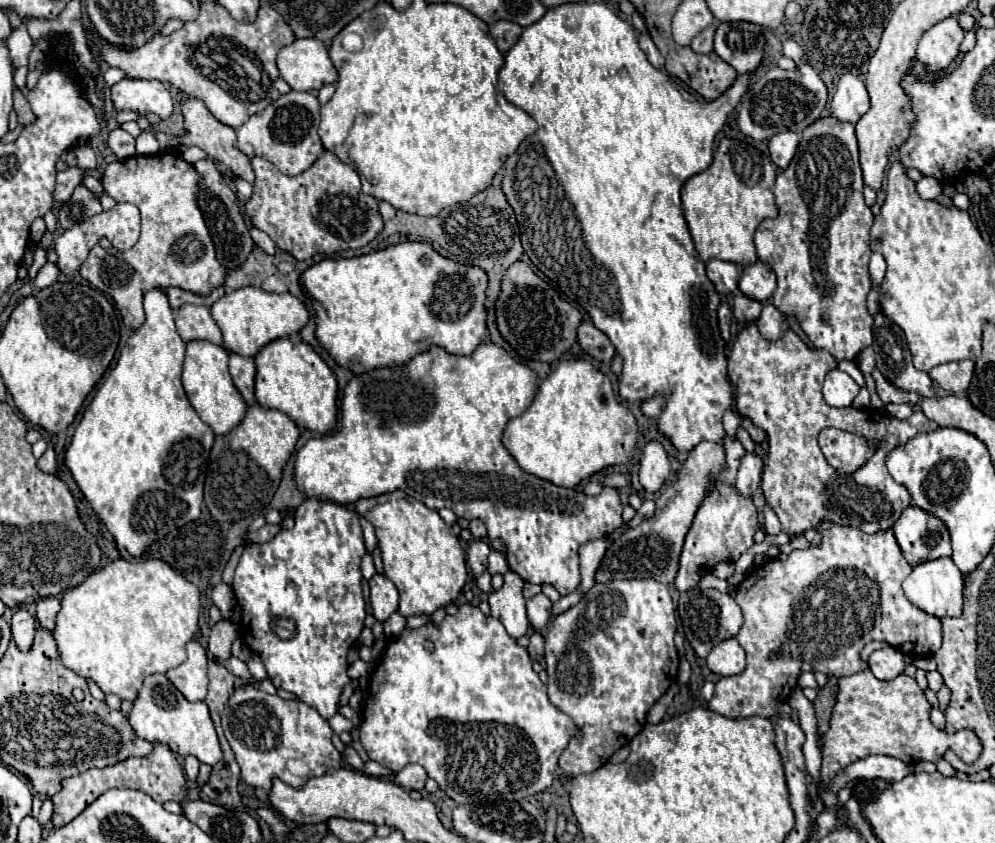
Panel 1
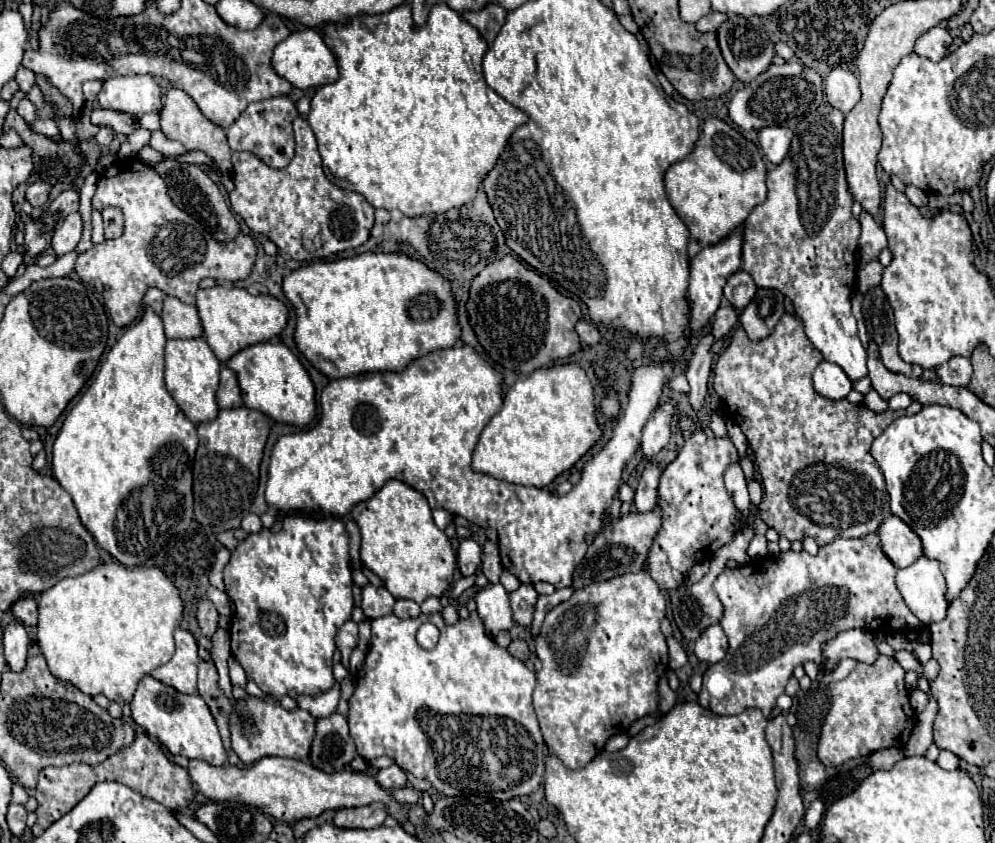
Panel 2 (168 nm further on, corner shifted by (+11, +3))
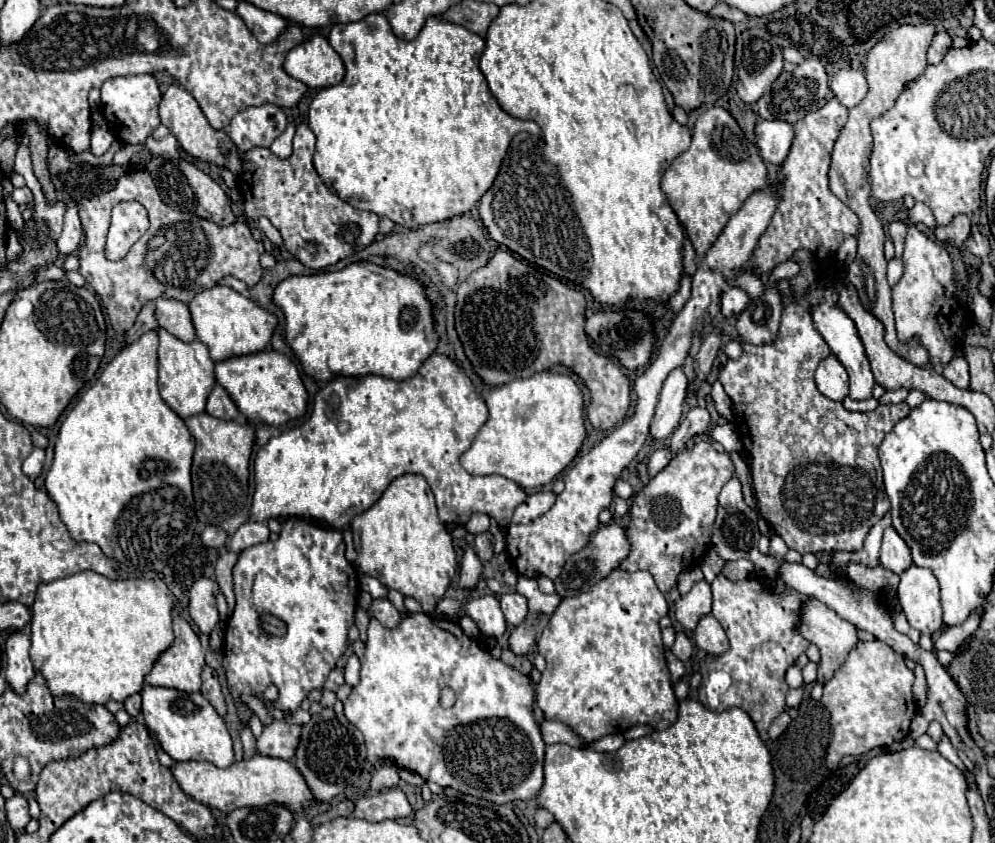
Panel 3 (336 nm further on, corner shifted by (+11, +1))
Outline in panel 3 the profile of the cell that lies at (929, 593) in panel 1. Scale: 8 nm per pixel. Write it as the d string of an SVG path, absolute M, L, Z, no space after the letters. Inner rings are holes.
M911 565L899 581L901 609L913 629L921 635L935 635L943 627L939 583L931 569Z

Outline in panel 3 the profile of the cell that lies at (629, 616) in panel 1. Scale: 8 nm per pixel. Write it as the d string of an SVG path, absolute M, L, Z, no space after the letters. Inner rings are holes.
M613 569L593 591L563 599L537 643L539 653L547 661L547 669L537 683L537 705L545 719L569 725L587 743L609 733L625 733L633 725L651 725L657 731L673 725L673 721L677 721L677 699L665 663L665 645L659 627L659 619L665 615L665 595L657 589L647 571L627 573Z

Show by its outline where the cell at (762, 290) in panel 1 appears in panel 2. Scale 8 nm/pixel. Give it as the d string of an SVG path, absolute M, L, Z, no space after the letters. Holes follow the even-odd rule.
M743 269L735 271L727 279L727 285L725 285L725 297L727 297L727 301L733 303L733 307L739 309L739 311L743 311L747 307L747 303L755 295L755 291L757 291L757 285L753 283L753 277L747 271L743 271Z

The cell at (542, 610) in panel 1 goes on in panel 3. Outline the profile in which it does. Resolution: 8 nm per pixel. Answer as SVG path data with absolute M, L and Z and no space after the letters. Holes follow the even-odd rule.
M503 593L499 597L501 611L509 625L519 625L527 615L527 599L519 593Z

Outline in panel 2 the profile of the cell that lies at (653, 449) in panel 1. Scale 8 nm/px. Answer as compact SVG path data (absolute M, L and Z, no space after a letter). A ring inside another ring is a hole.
M667 401L659 411L655 411L647 425L643 427L643 437L641 437L641 453L643 459L649 463L657 457L657 453L669 443L669 435L671 435L671 415L675 413L675 401Z

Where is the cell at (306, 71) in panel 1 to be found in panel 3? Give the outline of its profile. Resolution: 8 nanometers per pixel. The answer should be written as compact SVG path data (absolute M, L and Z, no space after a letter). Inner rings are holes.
M315 35L291 49L283 67L291 77L313 89L333 87L345 77L345 65L339 53L321 35Z

